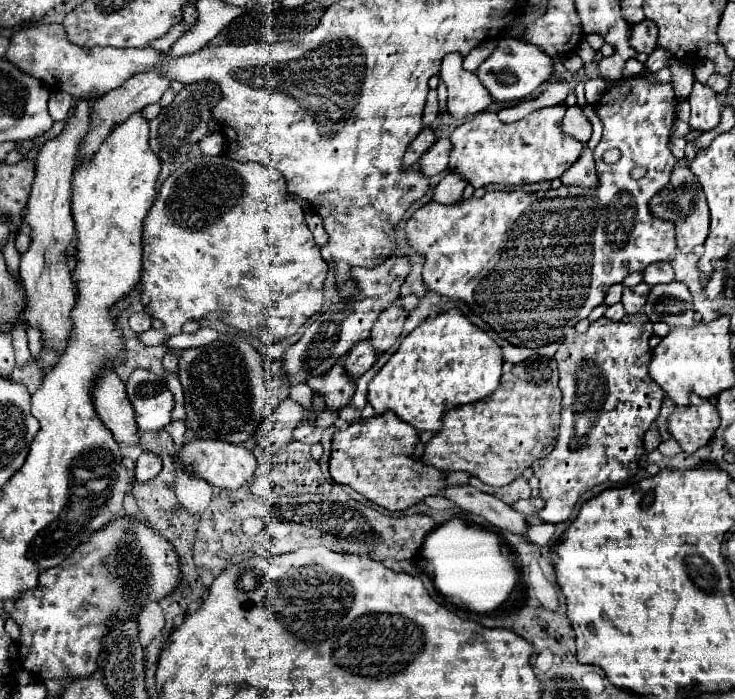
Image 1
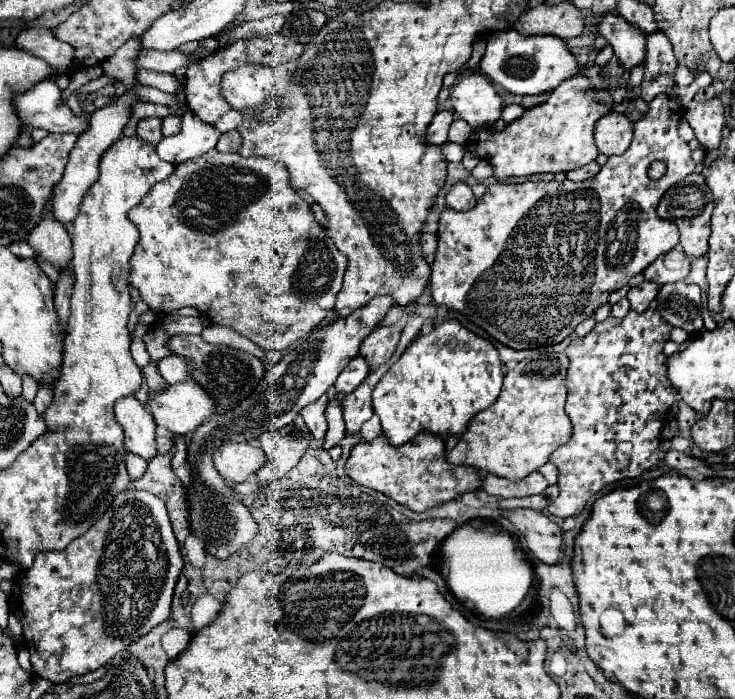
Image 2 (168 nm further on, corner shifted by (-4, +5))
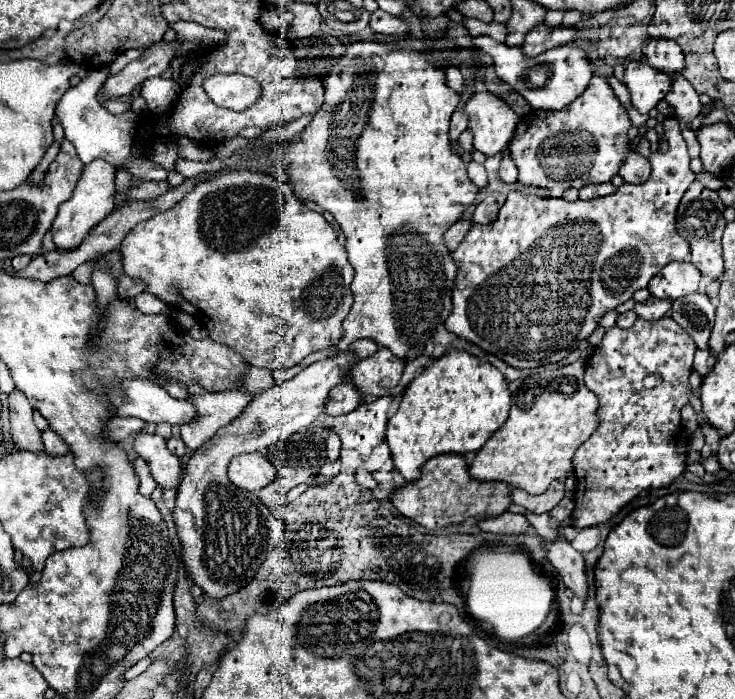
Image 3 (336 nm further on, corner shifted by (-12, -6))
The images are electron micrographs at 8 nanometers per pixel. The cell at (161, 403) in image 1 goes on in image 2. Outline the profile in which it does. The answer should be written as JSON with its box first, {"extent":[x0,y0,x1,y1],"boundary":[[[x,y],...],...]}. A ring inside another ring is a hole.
{"extent":[148,377,216,435],"boundary":[[[192,377],[170,385],[168,391],[148,401],[148,407],[158,427],[168,429],[174,435],[188,435],[200,423],[216,413],[216,401],[208,397]]]}

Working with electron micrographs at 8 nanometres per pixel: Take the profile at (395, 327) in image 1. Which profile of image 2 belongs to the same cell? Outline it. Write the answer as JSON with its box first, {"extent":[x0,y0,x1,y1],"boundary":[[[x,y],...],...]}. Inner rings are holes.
{"extent":[360,327,400,369],"boundary":[[[390,327],[374,329],[360,345],[360,353],[368,361],[368,367],[378,369],[380,365],[384,365],[394,355],[398,339],[400,339],[400,333],[392,331]]]}

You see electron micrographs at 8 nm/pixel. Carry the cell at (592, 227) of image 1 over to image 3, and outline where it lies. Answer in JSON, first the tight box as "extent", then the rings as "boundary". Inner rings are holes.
{"extent":[444,116,696,368],"boundary":[[[668,116],[664,120],[664,142],[666,142],[666,152],[662,152],[658,148],[658,150],[650,152],[650,156],[648,156],[652,174],[646,180],[646,184],[636,186],[636,184],[624,182],[610,196],[600,196],[600,198],[592,198],[592,200],[574,200],[574,202],[566,202],[564,198],[538,198],[538,196],[530,196],[530,194],[514,190],[508,194],[504,206],[500,208],[498,218],[492,224],[486,224],[486,226],[472,224],[472,228],[468,230],[468,234],[460,242],[460,246],[450,254],[458,266],[458,274],[456,274],[454,290],[452,290],[452,312],[444,322],[446,330],[478,344],[486,352],[496,354],[500,360],[504,360],[506,364],[510,364],[514,368],[538,368],[544,364],[554,364],[554,362],[560,362],[562,358],[566,358],[572,350],[576,350],[580,346],[580,342],[584,342],[596,330],[600,318],[606,312],[610,312],[616,306],[630,300],[636,290],[646,288],[650,278],[656,276],[666,264],[670,264],[674,260],[684,260],[688,256],[688,242],[682,236],[678,236],[678,232],[674,228],[674,218],[676,218],[676,208],[680,204],[680,198],[684,196],[688,186],[696,180],[696,174],[690,170],[690,156],[688,156],[686,142],[680,132],[678,118]]]}

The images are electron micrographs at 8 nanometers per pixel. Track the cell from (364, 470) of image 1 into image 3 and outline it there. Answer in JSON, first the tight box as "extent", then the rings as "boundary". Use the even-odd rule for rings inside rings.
{"extent":[390,454,512,530],"boundary":[[[440,454],[428,460],[422,466],[420,478],[414,482],[406,482],[390,494],[390,502],[398,508],[398,512],[406,518],[412,518],[420,526],[428,530],[444,528],[448,524],[460,524],[466,518],[478,516],[498,516],[506,512],[512,504],[508,496],[508,486],[504,482],[482,482],[472,480],[468,474],[468,466],[464,456],[460,454]]]}

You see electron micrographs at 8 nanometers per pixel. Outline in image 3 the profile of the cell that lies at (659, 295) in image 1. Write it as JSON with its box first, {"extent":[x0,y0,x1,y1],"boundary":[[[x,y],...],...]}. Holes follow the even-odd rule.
{"extent":[672,294,714,348],"boundary":[[[688,294],[672,302],[672,320],[680,324],[696,342],[698,348],[708,348],[710,330],[714,324],[714,306],[706,294]]]}

